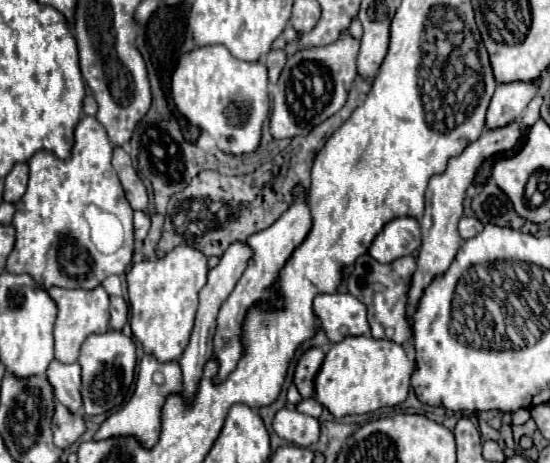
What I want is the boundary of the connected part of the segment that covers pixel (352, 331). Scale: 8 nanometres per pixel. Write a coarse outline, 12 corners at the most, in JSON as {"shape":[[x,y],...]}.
{"shape":[[349,293],[317,295],[331,343],[369,335],[367,307]]}

